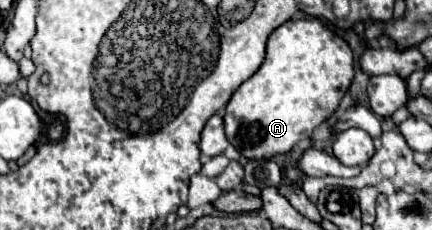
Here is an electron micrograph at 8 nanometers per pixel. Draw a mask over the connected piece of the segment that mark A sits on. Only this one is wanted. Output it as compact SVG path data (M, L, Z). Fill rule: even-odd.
M317 18L289 20L271 32L267 54L259 70L245 80L225 106L225 136L245 158L271 158L289 152L301 140L311 138L313 130L323 124L339 106L343 94L353 80L353 54L345 40L335 36Z

